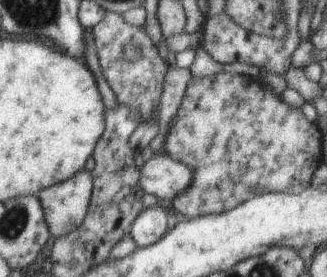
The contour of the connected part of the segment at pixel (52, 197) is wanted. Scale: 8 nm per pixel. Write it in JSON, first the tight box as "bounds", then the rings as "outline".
{"bounds":[37,170,93,238],"outline":[[[83,170],[37,194],[50,235],[60,238],[83,223],[93,186],[91,173]]]}

